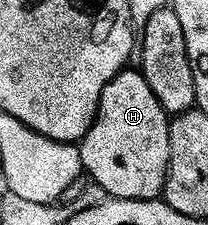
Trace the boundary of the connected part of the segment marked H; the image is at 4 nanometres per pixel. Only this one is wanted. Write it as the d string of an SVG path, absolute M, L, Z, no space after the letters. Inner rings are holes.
M127 69L105 86L90 131L81 140L83 170L115 199L157 200L166 187L170 164L170 116L139 70Z

